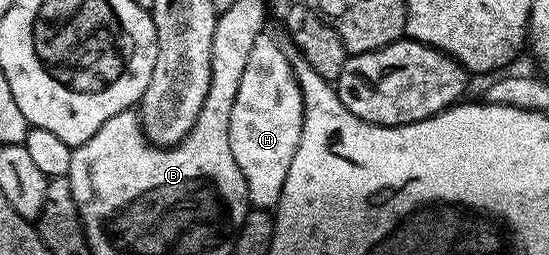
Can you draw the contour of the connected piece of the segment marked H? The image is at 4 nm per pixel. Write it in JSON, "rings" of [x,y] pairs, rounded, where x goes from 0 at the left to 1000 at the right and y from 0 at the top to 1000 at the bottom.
{"rings":[[[481,133],[466,149],[452,259],[444,259],[444,294],[437,314],[437,353],[430,353],[430,416],[423,416],[423,478],[415,494],[415,573],[423,573],[423,620],[444,682],[452,729],[452,776],[466,816],[497,820],[517,745],[517,698],[525,698],[525,663],[532,655],[532,620],[539,620],[539,573],[546,573],[546,525],[554,494],[554,416],[546,337],[536,302],[536,255],[530,224],[492,145]]]}

